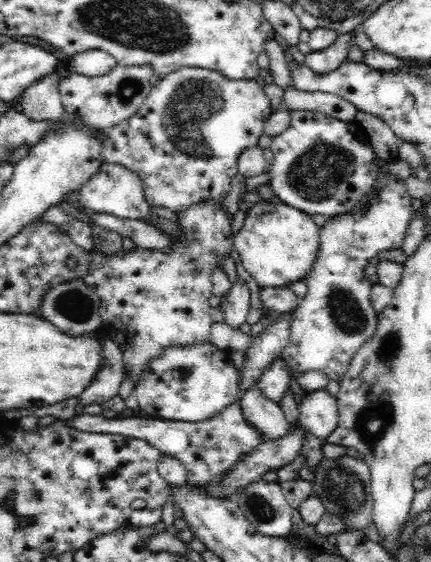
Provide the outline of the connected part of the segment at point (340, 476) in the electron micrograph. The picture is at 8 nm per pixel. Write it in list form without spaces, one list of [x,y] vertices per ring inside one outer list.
[[[340,455],[337,459],[322,457],[313,467],[307,467],[312,472],[311,494],[322,501],[326,514],[336,518],[339,516],[344,531],[365,533],[366,528],[374,527],[374,499],[367,463],[348,455]]]

